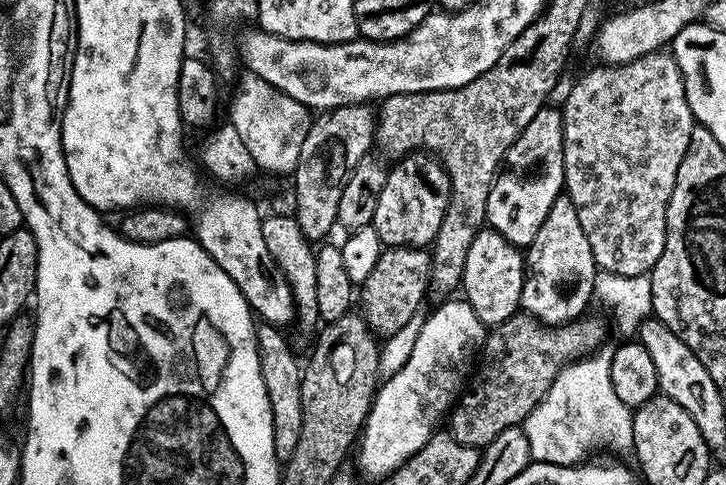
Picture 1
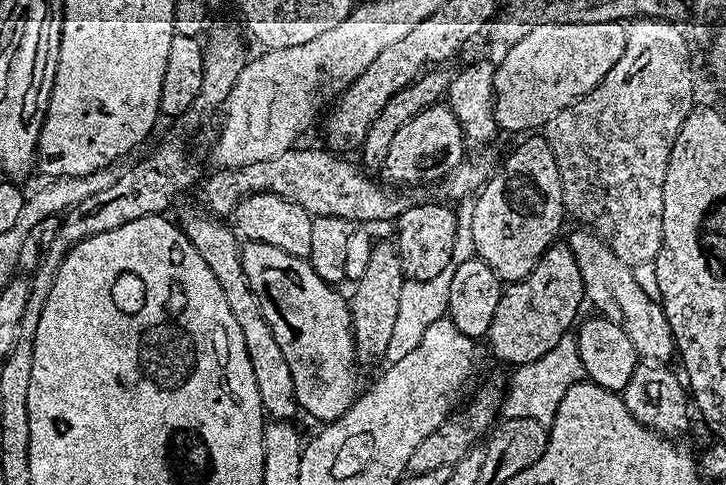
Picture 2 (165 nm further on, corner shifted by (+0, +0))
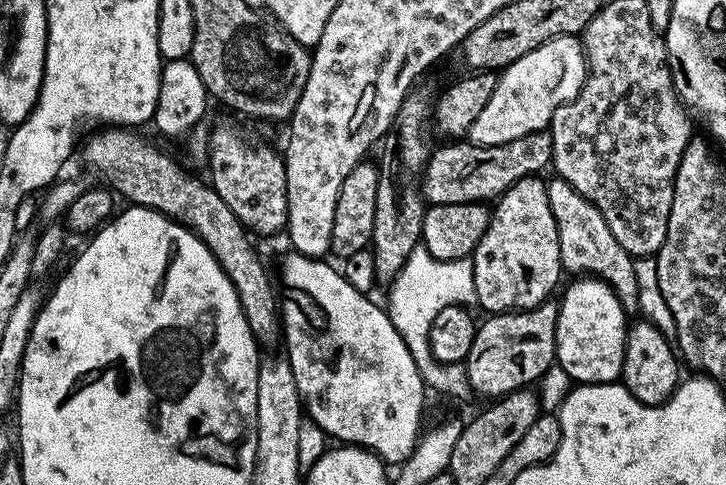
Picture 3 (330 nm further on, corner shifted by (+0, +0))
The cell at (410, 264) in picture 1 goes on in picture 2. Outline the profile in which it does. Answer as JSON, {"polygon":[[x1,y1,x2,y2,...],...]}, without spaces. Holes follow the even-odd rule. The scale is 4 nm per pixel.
{"polygon":[[413,203,394,221,396,227,394,243,407,279,426,282,430,278,438,278,438,274,447,272,453,267,452,255,456,245,458,216,447,208,449,207,447,203,444,204]]}

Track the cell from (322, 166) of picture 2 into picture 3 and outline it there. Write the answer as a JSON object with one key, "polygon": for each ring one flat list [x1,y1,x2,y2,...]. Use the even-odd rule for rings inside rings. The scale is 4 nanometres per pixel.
{"polygon":[[545,130,543,132,535,132,534,134,526,134,522,138,514,138,514,142,506,142,498,146,478,146,471,142,448,142,445,148,437,147,432,155,428,157,426,166,424,167,424,174,420,178,420,193,423,194,425,201,429,205,433,204,479,204,481,202,495,201,503,192,510,190,510,186,514,186,514,182,518,182,527,176,535,176,543,173,543,168,546,169,552,163,552,134,551,131]]}

